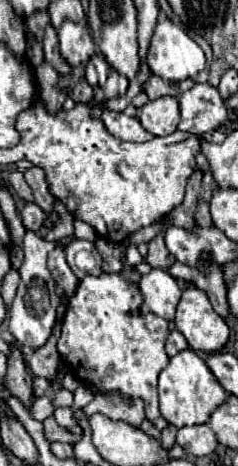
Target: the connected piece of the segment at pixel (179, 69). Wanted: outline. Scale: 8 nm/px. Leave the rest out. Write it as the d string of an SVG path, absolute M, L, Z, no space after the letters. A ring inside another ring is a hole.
M162 16L148 48L148 66L152 74L180 82L200 74L206 68L206 58L202 48L180 26Z

